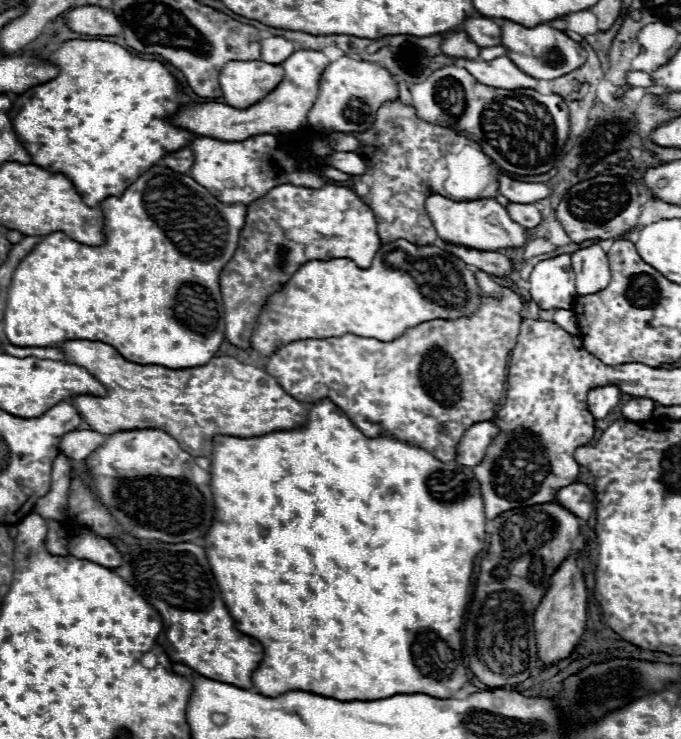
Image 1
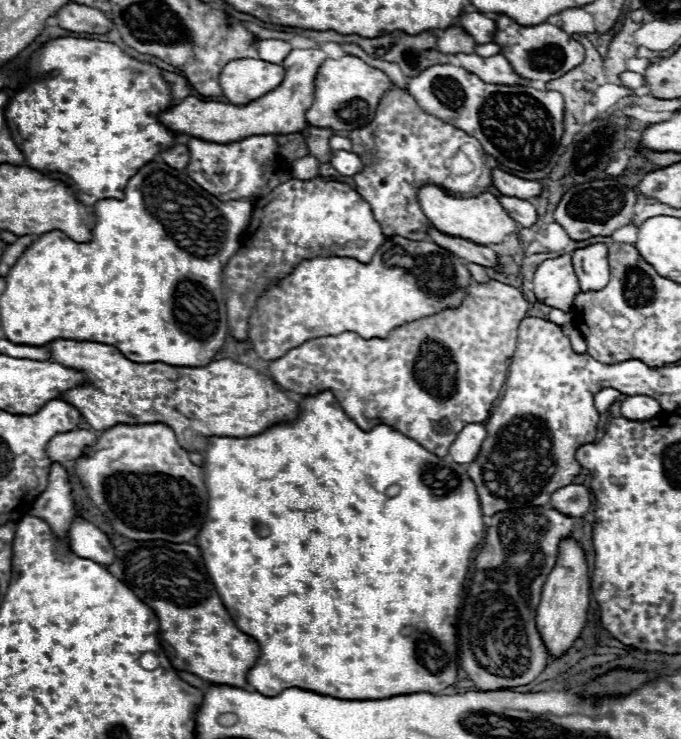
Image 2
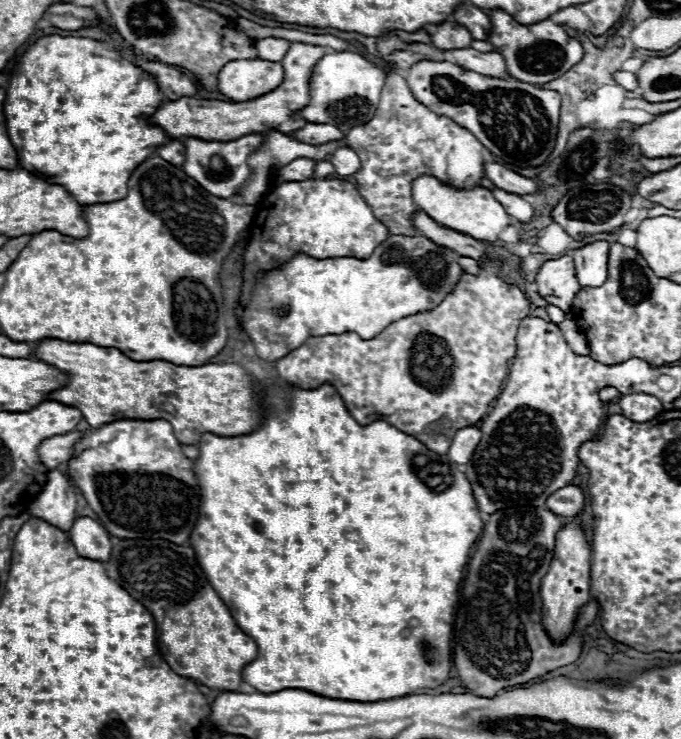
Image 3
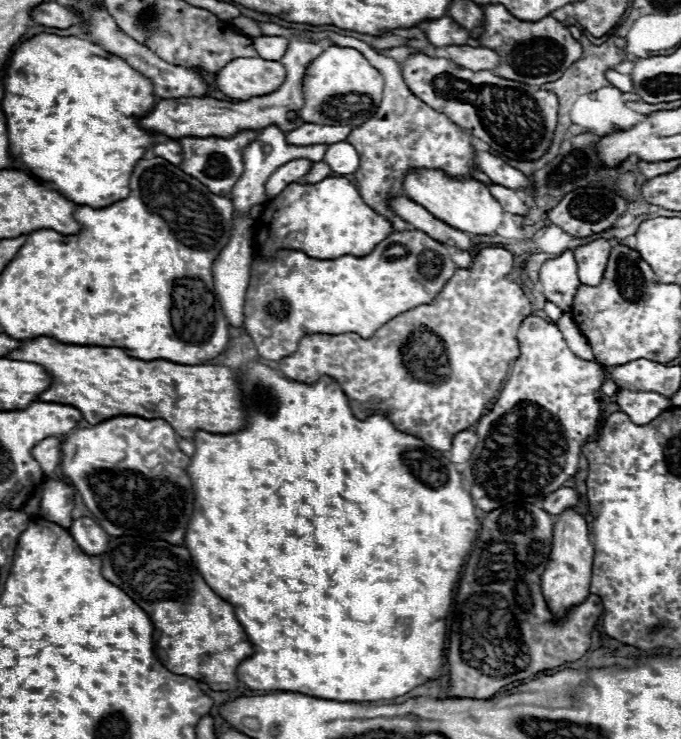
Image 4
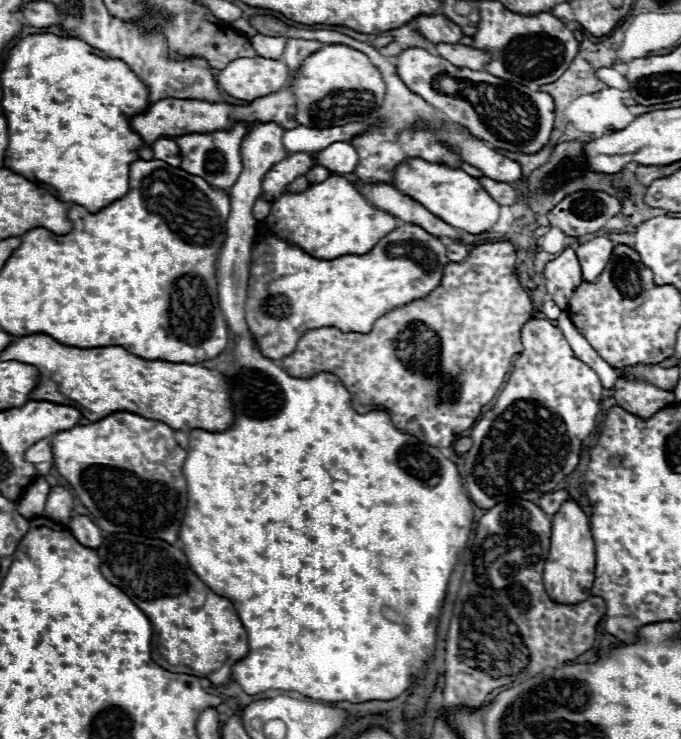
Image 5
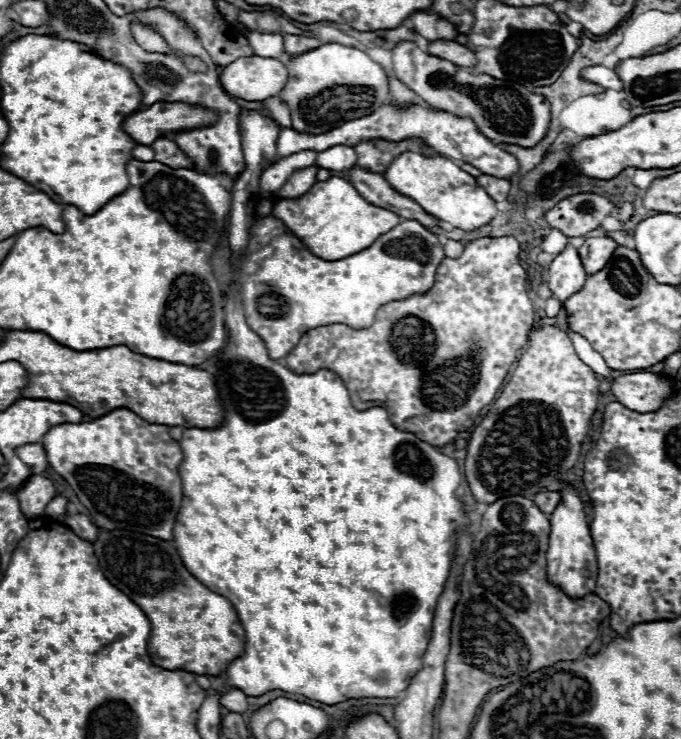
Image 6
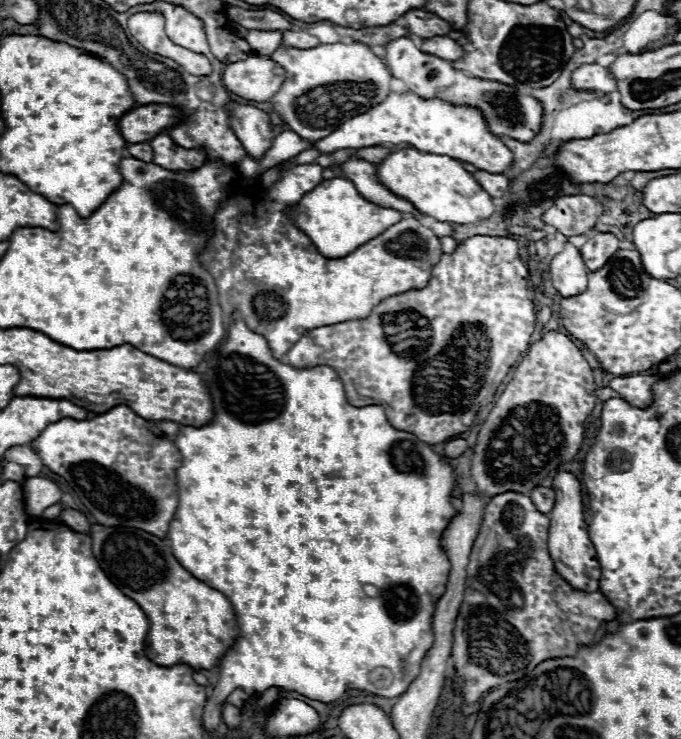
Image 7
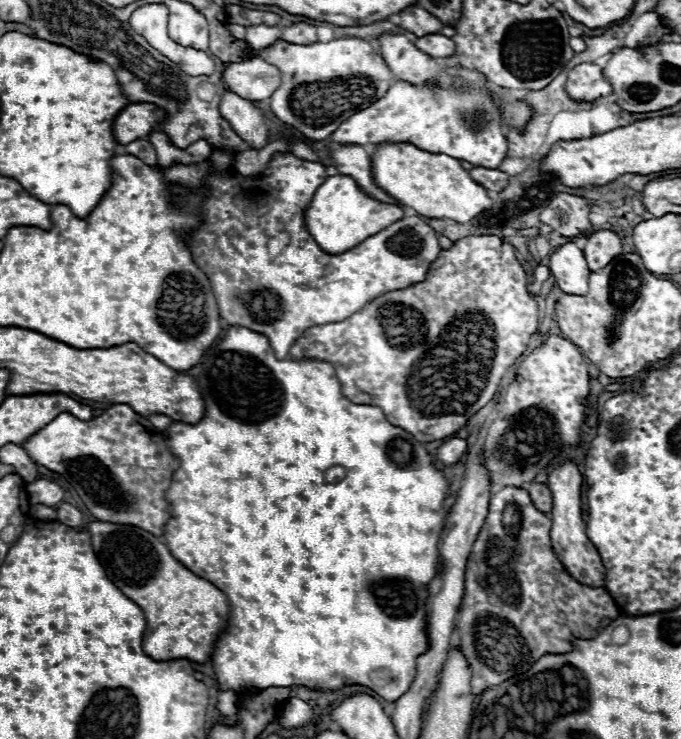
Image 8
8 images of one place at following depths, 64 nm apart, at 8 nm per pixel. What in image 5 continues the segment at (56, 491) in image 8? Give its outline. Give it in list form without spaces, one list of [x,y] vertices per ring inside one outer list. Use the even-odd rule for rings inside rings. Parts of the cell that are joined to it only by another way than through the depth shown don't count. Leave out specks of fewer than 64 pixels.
[[[36,476],[30,482],[30,486],[26,488],[26,492],[20,496],[20,500],[16,502],[18,512],[22,516],[26,516],[26,518],[40,516],[42,510],[44,510],[44,504],[46,504],[48,494],[50,494],[50,484],[42,476]]]

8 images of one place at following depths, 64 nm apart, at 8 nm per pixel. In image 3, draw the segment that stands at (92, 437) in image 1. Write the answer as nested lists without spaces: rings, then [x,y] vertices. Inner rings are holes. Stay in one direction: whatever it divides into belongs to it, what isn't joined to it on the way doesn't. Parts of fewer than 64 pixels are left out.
[[[68,432],[68,434],[46,438],[38,446],[38,456],[48,472],[58,468],[62,462],[70,460],[70,452],[72,452],[74,444],[80,440],[80,436],[82,436],[80,432]]]

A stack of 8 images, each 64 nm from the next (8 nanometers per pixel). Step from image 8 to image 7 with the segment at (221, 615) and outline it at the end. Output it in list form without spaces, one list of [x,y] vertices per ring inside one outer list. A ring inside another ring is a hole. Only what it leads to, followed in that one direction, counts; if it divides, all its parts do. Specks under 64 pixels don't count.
[[[92,524],[92,552],[106,572],[128,598],[144,610],[148,618],[146,656],[158,666],[190,664],[192,668],[210,670],[234,644],[238,626],[234,624],[234,610],[226,596],[202,580],[194,578],[172,554],[164,538],[152,536],[138,528]]]

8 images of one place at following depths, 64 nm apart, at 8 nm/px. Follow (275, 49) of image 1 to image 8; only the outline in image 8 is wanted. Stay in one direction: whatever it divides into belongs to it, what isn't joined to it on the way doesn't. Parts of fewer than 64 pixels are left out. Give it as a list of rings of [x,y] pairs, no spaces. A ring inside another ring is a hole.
[[[254,24],[246,26],[246,42],[252,48],[266,48],[266,44],[272,44],[274,40],[282,38],[282,30],[276,26],[266,26],[266,24]]]

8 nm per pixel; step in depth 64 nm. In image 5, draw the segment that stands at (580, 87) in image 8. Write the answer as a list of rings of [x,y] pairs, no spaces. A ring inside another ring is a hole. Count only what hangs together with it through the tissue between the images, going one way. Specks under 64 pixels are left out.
[[[600,68],[600,70],[596,70],[596,76],[610,88],[618,88],[618,90],[626,90],[628,88],[626,78],[620,72],[616,72],[614,68]]]

